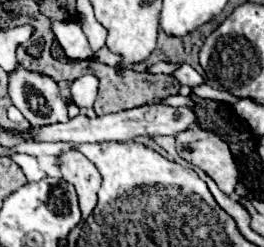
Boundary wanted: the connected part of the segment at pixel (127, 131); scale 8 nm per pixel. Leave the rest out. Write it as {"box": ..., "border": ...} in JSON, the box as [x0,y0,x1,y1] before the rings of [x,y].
{"box":[26,103,196,143],"border":[[[152,103],[152,105],[142,105],[142,107],[134,107],[128,111],[110,113],[110,115],[102,115],[102,117],[94,117],[94,119],[90,119],[86,115],[78,115],[78,117],[70,119],[68,123],[36,127],[30,133],[26,133],[26,137],[32,137],[36,141],[68,141],[68,143],[104,143],[104,141],[124,143],[124,141],[136,139],[140,135],[148,135],[148,137],[176,135],[176,133],[192,127],[194,121],[196,121],[196,115],[188,107],[168,107],[162,103]]]}

